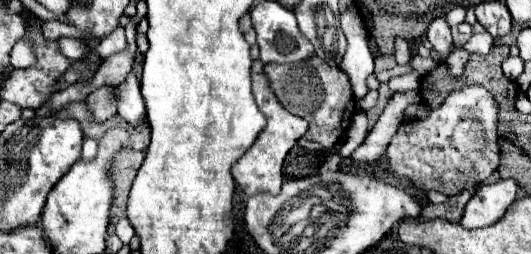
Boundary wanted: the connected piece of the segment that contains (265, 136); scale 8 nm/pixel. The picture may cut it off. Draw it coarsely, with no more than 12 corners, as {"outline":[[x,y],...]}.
{"outline":[[262,66],[252,94],[268,118],[232,166],[246,196],[278,194],[282,162],[308,130],[272,96]]}

